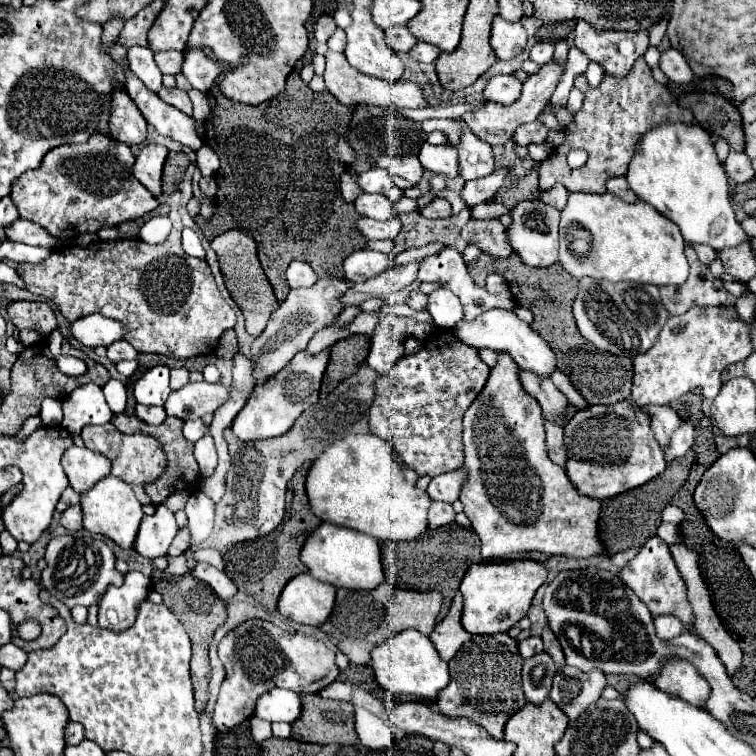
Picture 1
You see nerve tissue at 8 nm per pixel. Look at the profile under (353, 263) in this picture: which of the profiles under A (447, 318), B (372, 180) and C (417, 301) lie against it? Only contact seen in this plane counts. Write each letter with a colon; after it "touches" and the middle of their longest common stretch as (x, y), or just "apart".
A: apart
B: apart
C: apart

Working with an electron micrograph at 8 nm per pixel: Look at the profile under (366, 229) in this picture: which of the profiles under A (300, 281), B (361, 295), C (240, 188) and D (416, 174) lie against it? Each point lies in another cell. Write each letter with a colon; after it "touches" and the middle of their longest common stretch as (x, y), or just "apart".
A: apart
B: apart
C: touches (360, 231)
D: apart

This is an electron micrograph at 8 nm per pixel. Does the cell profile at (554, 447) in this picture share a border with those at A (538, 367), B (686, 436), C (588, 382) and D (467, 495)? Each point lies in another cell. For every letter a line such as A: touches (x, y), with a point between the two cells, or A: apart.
A: apart
B: apart
C: apart
D: touches (547, 449)

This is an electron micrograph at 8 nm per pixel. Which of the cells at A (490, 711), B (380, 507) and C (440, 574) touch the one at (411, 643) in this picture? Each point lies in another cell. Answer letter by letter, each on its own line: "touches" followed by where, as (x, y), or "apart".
A: touches (446, 684)
B: apart
C: apart

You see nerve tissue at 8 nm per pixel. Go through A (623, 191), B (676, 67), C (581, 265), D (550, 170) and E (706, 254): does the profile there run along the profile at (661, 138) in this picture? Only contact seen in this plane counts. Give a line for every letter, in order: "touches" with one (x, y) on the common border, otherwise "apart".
A: touches (630, 187)
B: apart
C: touches (666, 217)
D: touches (650, 129)
E: touches (706, 244)

